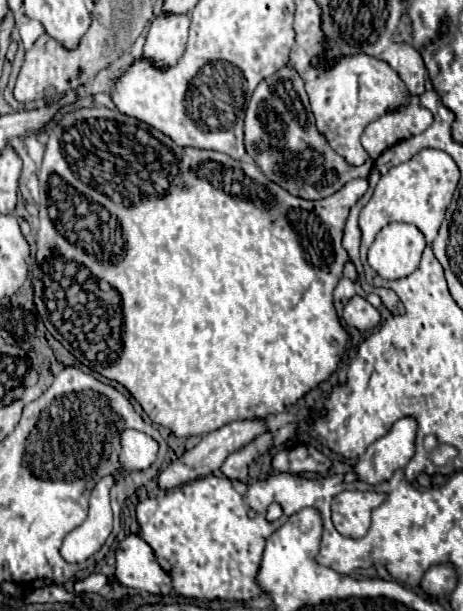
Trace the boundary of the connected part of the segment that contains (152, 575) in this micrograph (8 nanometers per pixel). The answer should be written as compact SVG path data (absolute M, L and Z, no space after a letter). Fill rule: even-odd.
M137 534L121 540L115 552L115 580L135 590L149 590L151 594L169 594L173 582L169 574L157 564L151 546Z

